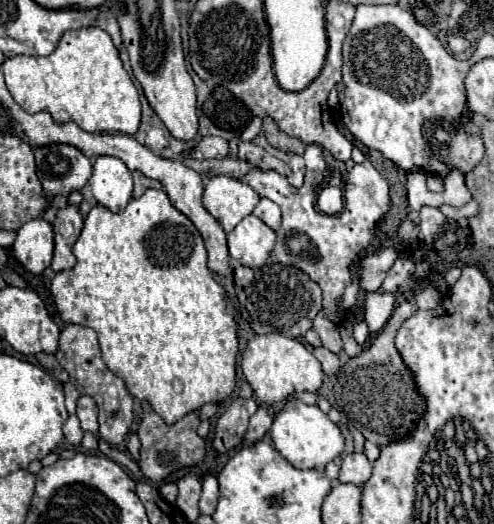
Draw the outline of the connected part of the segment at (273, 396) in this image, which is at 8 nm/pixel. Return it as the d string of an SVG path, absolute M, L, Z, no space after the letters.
M272 332L272 334L260 334L254 336L244 352L242 352L242 372L252 386L254 394L262 404L276 406L294 392L316 392L322 386L322 366L316 360L316 356L296 338L288 338L284 334Z

